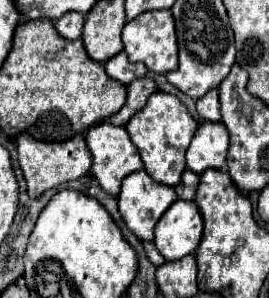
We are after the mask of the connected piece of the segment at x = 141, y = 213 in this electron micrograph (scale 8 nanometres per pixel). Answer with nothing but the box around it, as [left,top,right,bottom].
[118,169,176,241]

